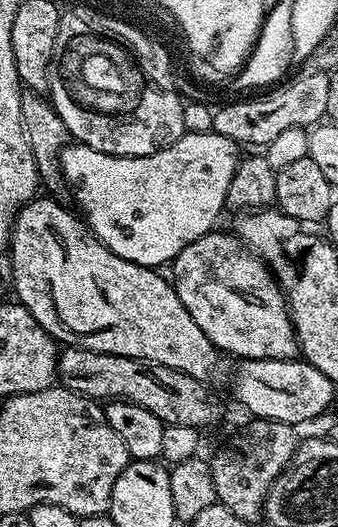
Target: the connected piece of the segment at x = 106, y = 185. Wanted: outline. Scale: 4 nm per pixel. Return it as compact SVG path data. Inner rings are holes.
M186 132L173 146L137 158L118 158L89 146L69 144L59 153L60 172L66 186L72 189L75 209L82 215L87 229L110 253L139 266L164 268L180 255L182 248L213 233L212 225L219 220L220 209L225 209L226 192L242 157L241 151L236 150L239 150L237 143L215 132Z

